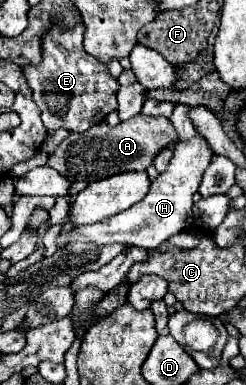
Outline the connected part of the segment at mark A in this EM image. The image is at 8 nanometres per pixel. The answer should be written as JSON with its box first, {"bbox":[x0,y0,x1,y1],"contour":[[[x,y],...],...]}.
{"bbox":[45,114,177,182],"contour":[[[137,114],[135,118],[121,122],[117,126],[107,126],[105,122],[99,122],[97,126],[89,128],[87,132],[81,134],[69,134],[59,148],[49,156],[45,166],[55,168],[61,176],[69,180],[81,180],[81,182],[93,182],[93,180],[103,180],[113,174],[121,172],[141,172],[147,170],[153,164],[153,158],[165,148],[173,146],[177,142],[177,132],[173,130],[171,120],[167,118],[155,118],[155,116],[145,116]]]}

